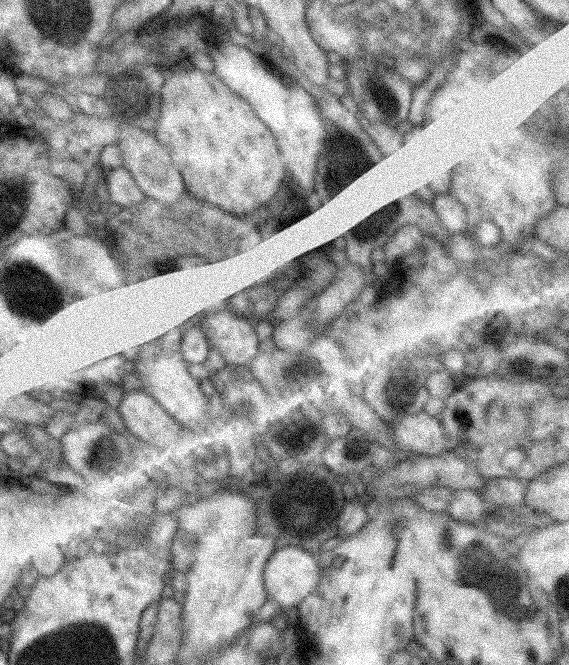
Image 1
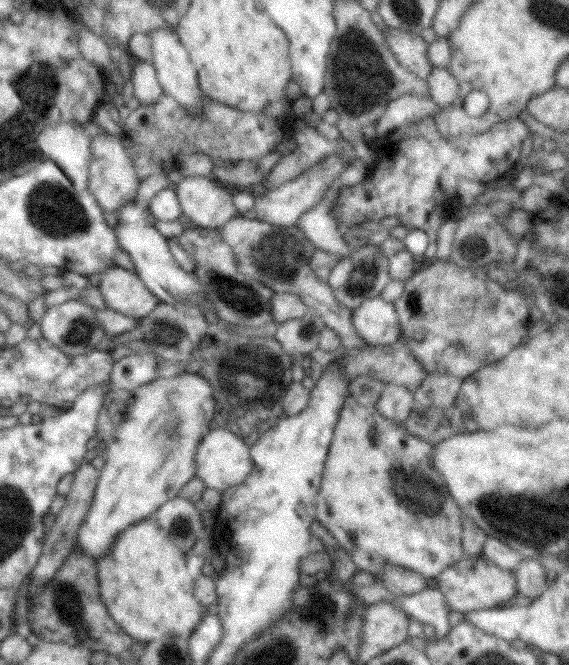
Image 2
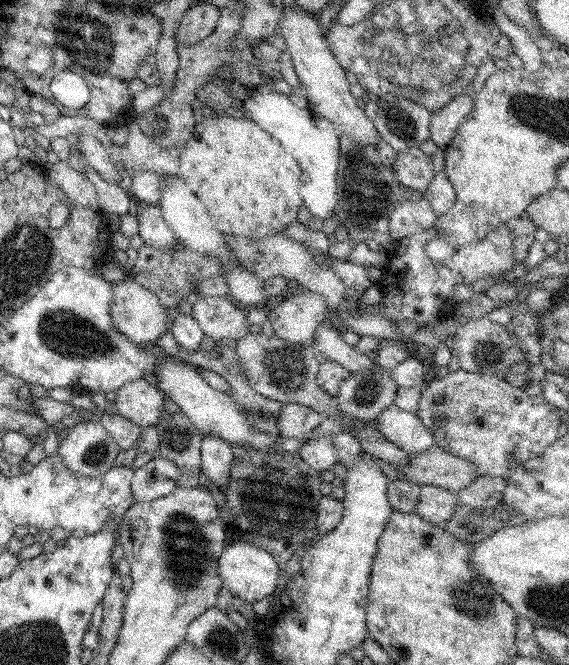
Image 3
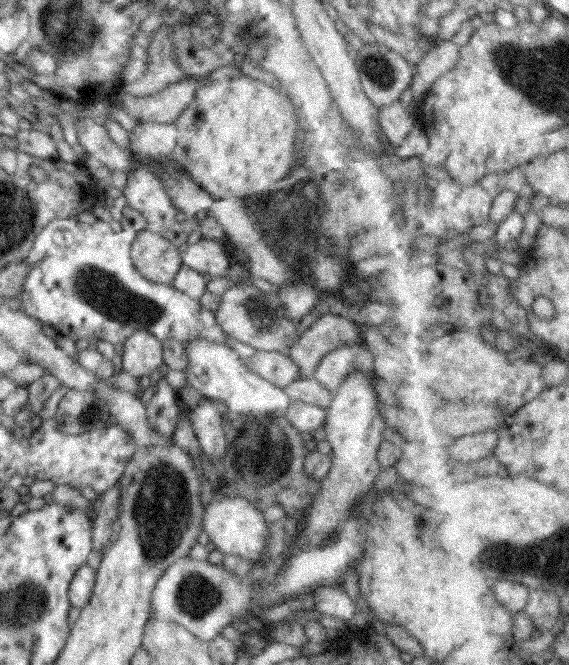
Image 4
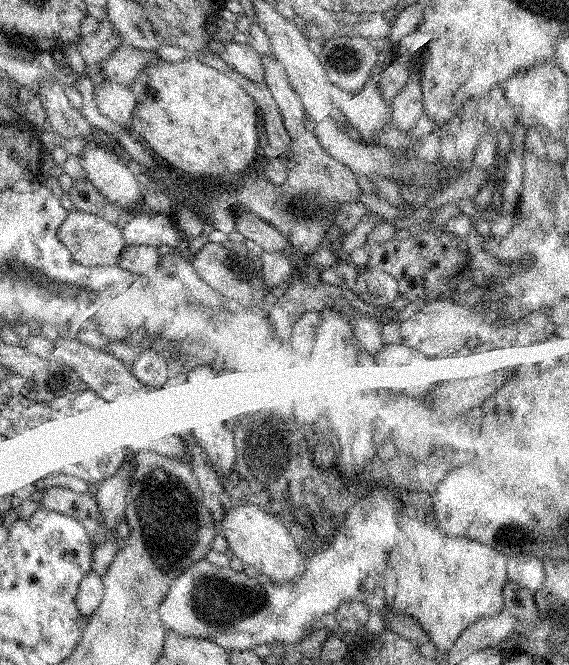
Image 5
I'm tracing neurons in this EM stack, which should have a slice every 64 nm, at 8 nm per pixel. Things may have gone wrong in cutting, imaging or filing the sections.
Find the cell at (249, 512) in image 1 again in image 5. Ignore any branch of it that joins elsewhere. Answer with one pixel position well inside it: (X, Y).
(114, 664)

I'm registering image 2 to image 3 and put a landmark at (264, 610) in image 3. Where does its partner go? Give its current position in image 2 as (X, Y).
(232, 500)

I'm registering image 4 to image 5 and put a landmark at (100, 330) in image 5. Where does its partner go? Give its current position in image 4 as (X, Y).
(126, 365)

